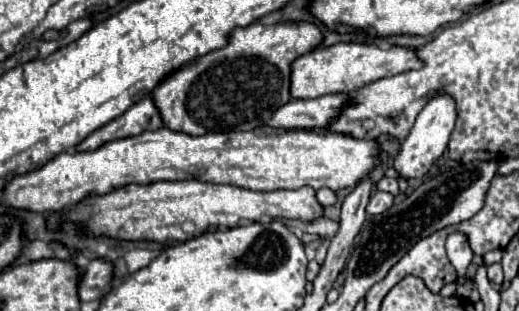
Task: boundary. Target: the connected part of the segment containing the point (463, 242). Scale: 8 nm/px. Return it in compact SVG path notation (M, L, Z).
M453 232L447 238L447 258L453 264L453 268L457 270L459 276L467 274L467 268L473 260L473 250L469 248L469 242L465 238L465 234L461 232Z

